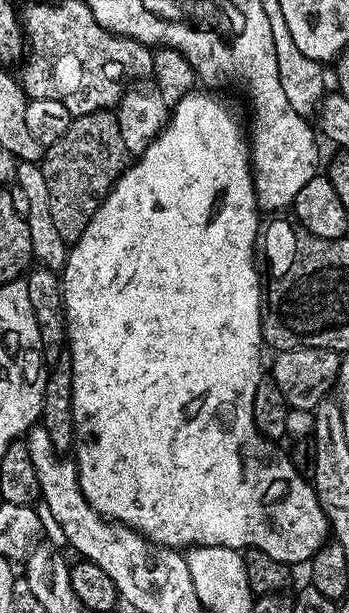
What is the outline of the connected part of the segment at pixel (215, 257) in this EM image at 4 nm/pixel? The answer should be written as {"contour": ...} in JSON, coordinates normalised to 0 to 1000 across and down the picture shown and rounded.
{"contour":[[[579,147],[544,150],[539,157],[519,160],[501,168],[487,178],[484,194],[467,204],[464,215],[456,217],[447,228],[415,246],[395,250],[390,261],[398,263],[390,268],[384,263],[372,271],[352,276],[352,282],[341,285],[341,294],[318,305],[318,315],[295,326],[295,334],[284,338],[278,349],[266,349],[255,369],[244,369],[244,382],[232,382],[232,388],[218,398],[201,400],[192,413],[192,426],[181,436],[175,455],[181,460],[181,499],[186,504],[192,553],[198,556],[198,579],[203,584],[203,602],[209,604],[209,688],[215,690],[209,749],[215,752],[215,765],[226,770],[232,799],[244,806],[255,825],[266,825],[266,832],[278,832],[287,842],[304,842],[309,848],[327,848],[370,858],[384,868],[401,868],[436,889],[461,894],[499,894],[504,897],[533,897],[553,892],[573,894],[576,891],[645,891],[648,894],[679,894],[688,897],[734,894],[759,904],[771,904],[771,910],[782,910],[808,920],[825,923],[842,923],[842,920],[877,922],[897,910],[897,904],[908,904],[908,897],[920,897],[926,889],[940,886],[943,856],[937,840],[920,825],[914,808],[903,804],[903,798],[885,788],[883,778],[871,772],[854,770],[845,763],[845,755],[834,752],[831,742],[819,736],[808,737],[799,732],[802,726],[791,719],[771,718],[762,711],[748,710],[725,682],[725,649],[736,643],[736,630],[759,613],[759,594],[754,600],[759,563],[754,558],[754,540],[748,538],[748,519],[742,517],[748,444],[736,436],[736,393],[748,385],[748,359],[742,365],[748,346],[731,331],[731,299],[719,289],[713,228],[702,220],[699,204],[696,209],[685,204],[682,192],[650,178],[648,166],[625,163],[605,152],[613,148],[582,148],[593,150],[579,150]]]}

